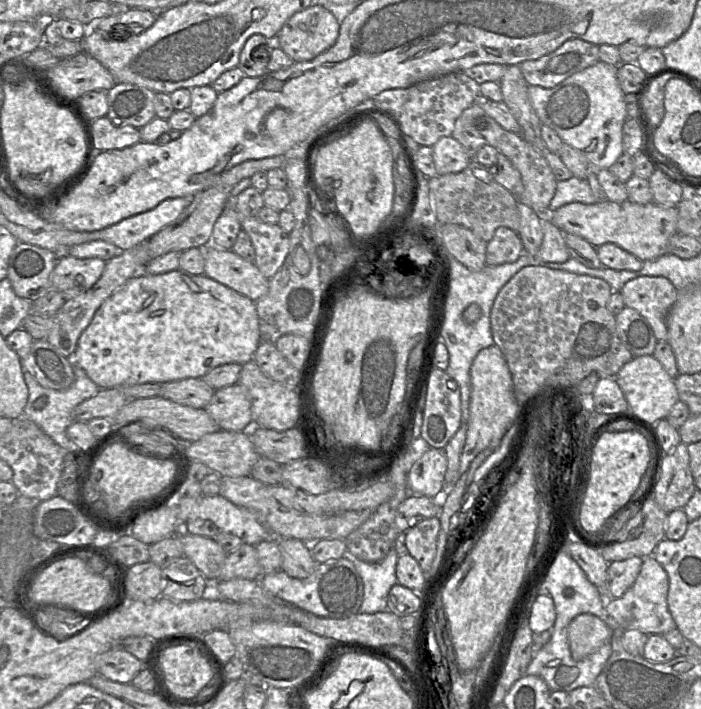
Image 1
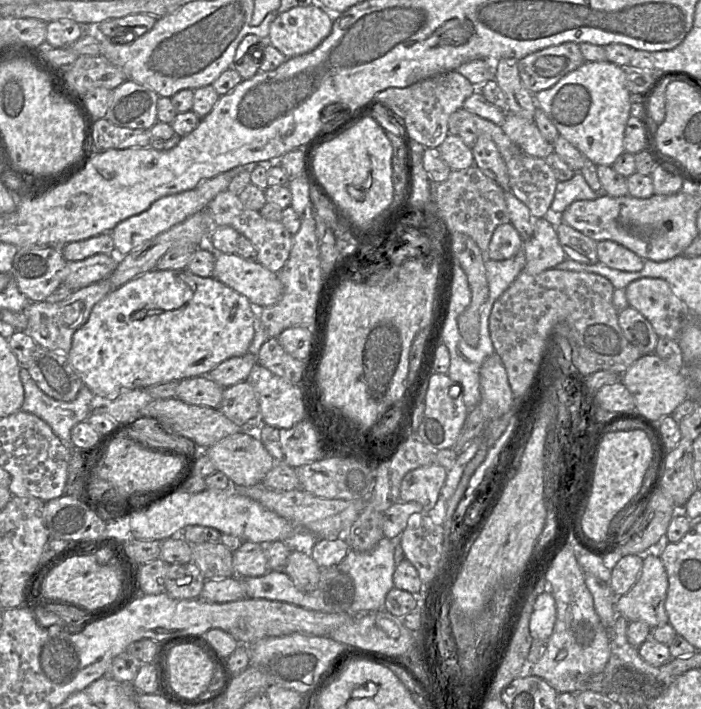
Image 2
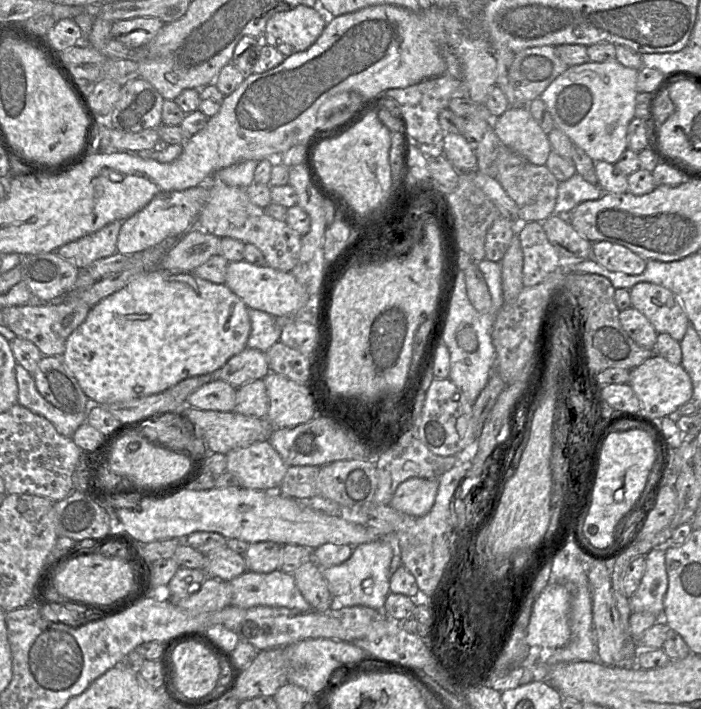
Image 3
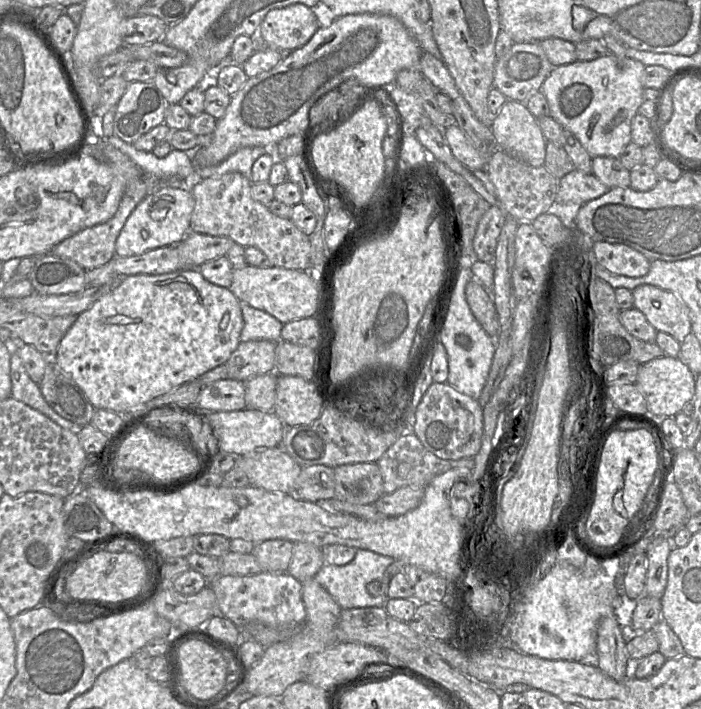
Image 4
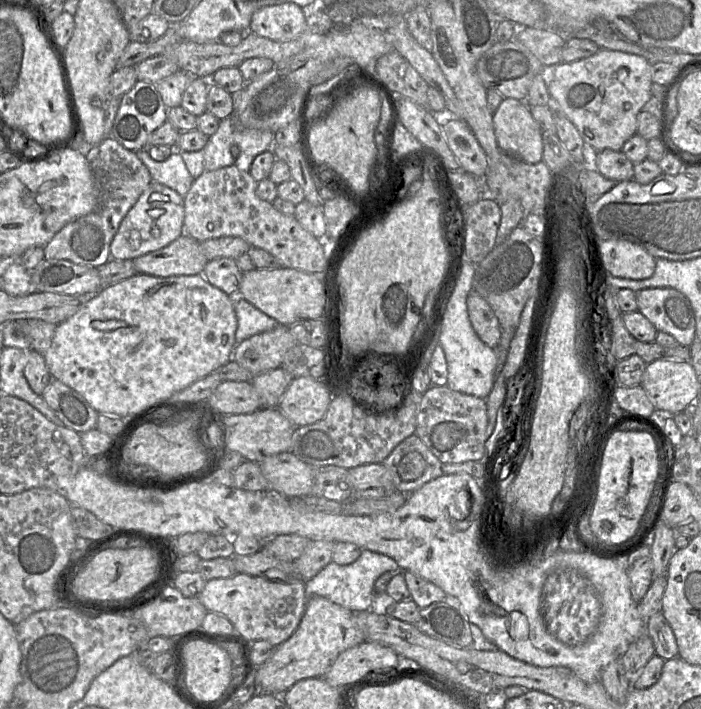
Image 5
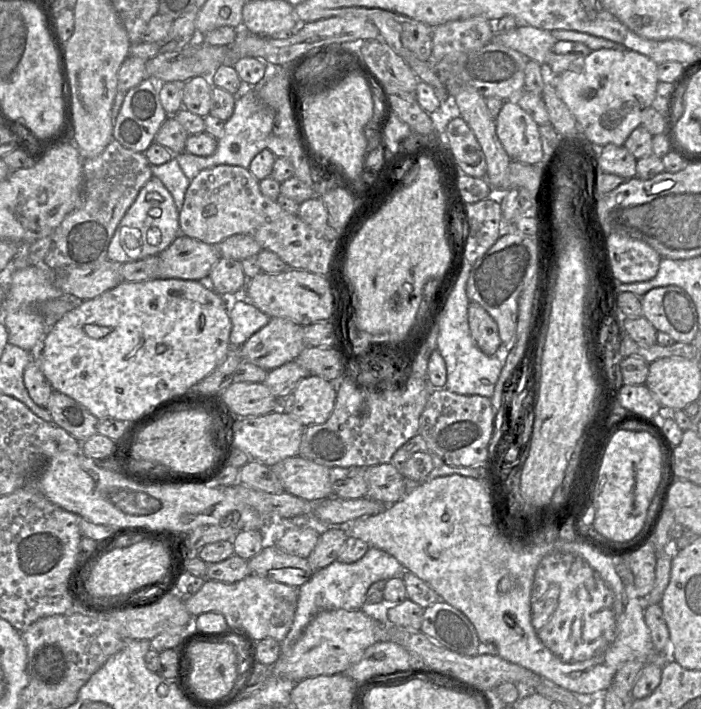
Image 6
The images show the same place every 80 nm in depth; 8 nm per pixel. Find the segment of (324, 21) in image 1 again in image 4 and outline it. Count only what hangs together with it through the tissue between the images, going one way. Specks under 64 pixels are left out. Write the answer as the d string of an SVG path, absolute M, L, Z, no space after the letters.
M296 3L269 11L258 33L269 48L290 52L304 46L319 28L312 9Z

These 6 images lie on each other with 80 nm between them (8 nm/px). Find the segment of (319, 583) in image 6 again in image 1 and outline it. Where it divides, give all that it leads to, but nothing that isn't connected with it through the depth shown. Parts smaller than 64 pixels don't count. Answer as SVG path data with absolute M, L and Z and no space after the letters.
M394 547L381 562L366 562L352 555L350 559L363 582L363 600L359 613L389 610L388 593L398 583L396 577L398 554Z

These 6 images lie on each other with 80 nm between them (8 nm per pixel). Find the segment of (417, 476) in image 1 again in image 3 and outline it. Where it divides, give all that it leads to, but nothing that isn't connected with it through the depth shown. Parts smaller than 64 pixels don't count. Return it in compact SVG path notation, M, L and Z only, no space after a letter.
M412 477L396 489L389 506L404 515L421 517L433 507L439 479Z

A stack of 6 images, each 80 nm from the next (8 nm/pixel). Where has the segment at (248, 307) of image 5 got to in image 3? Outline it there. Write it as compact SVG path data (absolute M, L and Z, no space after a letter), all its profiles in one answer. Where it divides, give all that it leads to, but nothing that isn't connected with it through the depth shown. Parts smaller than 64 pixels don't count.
M248 308L251 331L247 347L265 353L280 339L280 327L272 315L253 308Z

